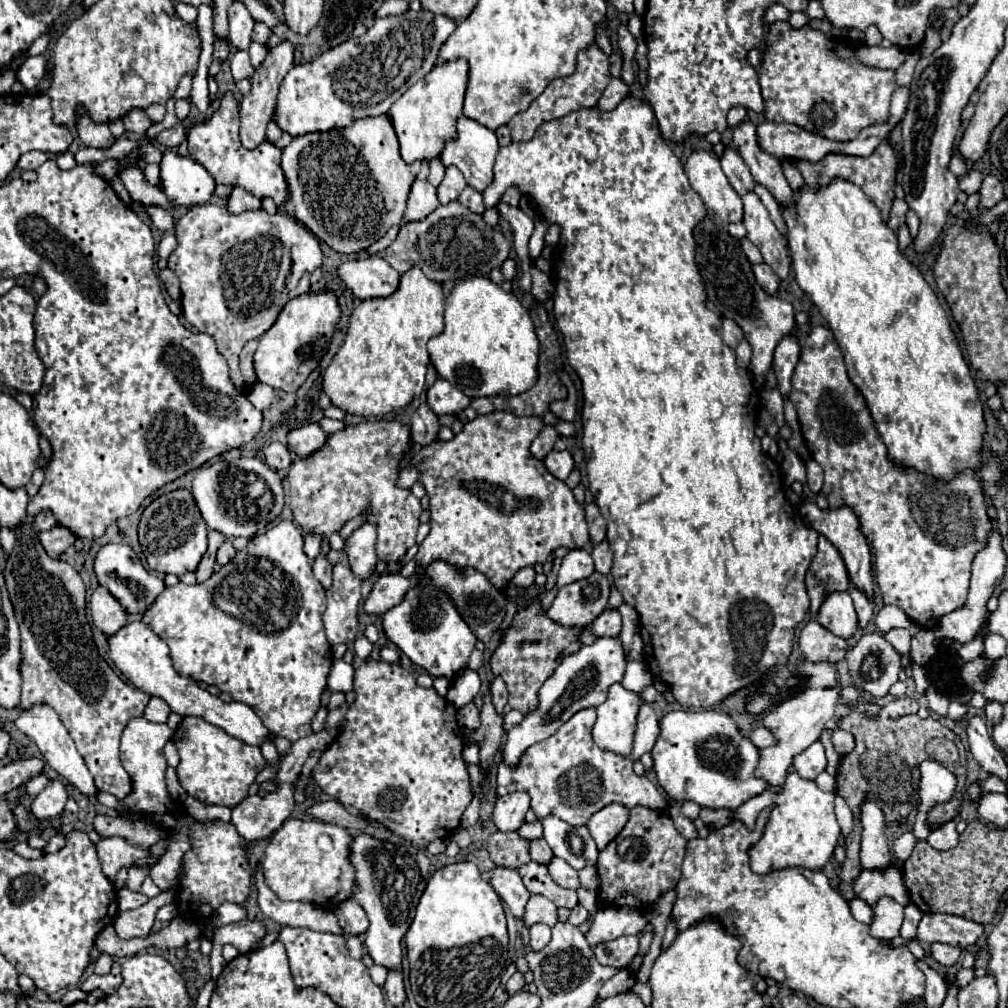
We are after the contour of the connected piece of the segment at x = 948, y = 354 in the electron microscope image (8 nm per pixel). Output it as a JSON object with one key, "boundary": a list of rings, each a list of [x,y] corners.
{"boundary":[[[835,178],[815,192],[809,190],[809,186],[795,190],[793,202],[781,206],[781,216],[789,230],[787,248],[793,258],[795,278],[835,334],[845,356],[849,378],[863,394],[889,450],[889,458],[901,466],[943,480],[953,478],[955,472],[979,466],[985,418],[969,366],[963,360],[957,338],[935,292],[921,272],[903,256],[895,232],[881,220],[879,208],[859,186]]]}

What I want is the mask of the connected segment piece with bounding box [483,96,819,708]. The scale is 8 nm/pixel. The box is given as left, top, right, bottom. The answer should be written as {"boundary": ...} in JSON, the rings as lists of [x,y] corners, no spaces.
{"boundary":[[[627,96],[615,110],[609,110],[609,112],[603,112],[599,110],[597,106],[593,108],[583,108],[583,110],[577,110],[577,112],[571,112],[569,116],[565,118],[559,118],[559,120],[551,120],[551,122],[545,122],[543,126],[539,126],[539,130],[535,132],[533,140],[531,142],[525,142],[525,144],[513,144],[513,152],[499,152],[497,154],[497,162],[495,162],[495,180],[493,184],[483,192],[483,202],[485,202],[485,208],[493,208],[497,205],[497,202],[501,200],[501,196],[505,194],[505,190],[509,186],[517,186],[521,190],[521,194],[525,196],[531,196],[531,200],[537,204],[537,210],[539,210],[539,216],[547,222],[547,224],[557,224],[561,226],[561,238],[555,246],[555,252],[557,252],[557,258],[559,258],[559,264],[557,264],[557,282],[555,282],[555,308],[553,308],[553,314],[555,314],[555,320],[557,320],[557,328],[561,330],[563,334],[563,342],[565,342],[565,354],[567,354],[567,360],[571,364],[571,368],[577,372],[577,376],[581,378],[581,386],[583,386],[583,412],[581,412],[581,424],[583,424],[583,452],[585,452],[585,460],[587,460],[587,478],[589,478],[589,490],[591,494],[595,496],[595,504],[599,506],[603,518],[607,520],[607,542],[613,550],[613,568],[611,568],[611,576],[615,580],[615,586],[617,590],[621,592],[623,600],[627,604],[631,604],[637,614],[639,614],[639,624],[641,624],[641,638],[643,638],[643,644],[645,644],[645,662],[649,666],[649,670],[661,678],[667,688],[673,692],[675,700],[683,706],[713,706],[717,702],[721,702],[723,698],[727,698],[731,692],[739,690],[739,688],[745,688],[749,686],[753,680],[757,680],[767,668],[775,666],[775,664],[785,664],[789,654],[791,654],[791,648],[793,648],[793,634],[795,634],[795,628],[805,620],[805,614],[809,612],[809,596],[807,596],[807,590],[805,590],[805,572],[815,556],[815,550],[817,550],[817,538],[819,534],[801,524],[801,518],[795,514],[791,514],[787,510],[787,504],[785,504],[785,494],[781,490],[781,472],[779,472],[779,466],[775,462],[771,462],[769,458],[765,458],[763,450],[761,450],[761,442],[759,438],[755,436],[755,416],[749,408],[749,400],[751,400],[751,394],[753,394],[753,382],[751,382],[751,376],[747,370],[739,368],[735,364],[735,352],[725,346],[721,342],[721,318],[711,312],[707,308],[707,294],[705,294],[705,286],[703,286],[703,278],[699,274],[699,268],[695,266],[695,236],[693,236],[693,230],[695,226],[709,216],[709,210],[705,206],[705,202],[699,198],[699,194],[689,186],[689,180],[687,180],[687,174],[683,170],[683,164],[681,160],[673,154],[673,150],[669,148],[669,144],[663,140],[661,132],[659,132],[659,124],[655,122],[655,114],[653,110],[649,108],[649,104],[645,100],[637,100],[633,96]]]}

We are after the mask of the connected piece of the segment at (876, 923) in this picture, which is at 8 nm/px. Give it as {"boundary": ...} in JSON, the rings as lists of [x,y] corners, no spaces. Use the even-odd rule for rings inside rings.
{"boundary":[[[879,898],[873,906],[873,922],[869,924],[869,934],[879,940],[891,940],[899,936],[903,922],[903,906],[891,902],[891,898]]]}

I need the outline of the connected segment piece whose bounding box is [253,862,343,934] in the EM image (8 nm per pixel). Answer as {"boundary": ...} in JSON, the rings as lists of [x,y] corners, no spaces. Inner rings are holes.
{"boundary":[[[261,862],[255,866],[253,882],[257,886],[257,904],[265,916],[275,920],[283,926],[301,926],[311,928],[317,932],[331,932],[331,934],[343,934],[343,930],[337,924],[337,918],[331,910],[325,910],[317,904],[303,904],[303,902],[283,902],[279,900],[271,888],[265,884]]]}

